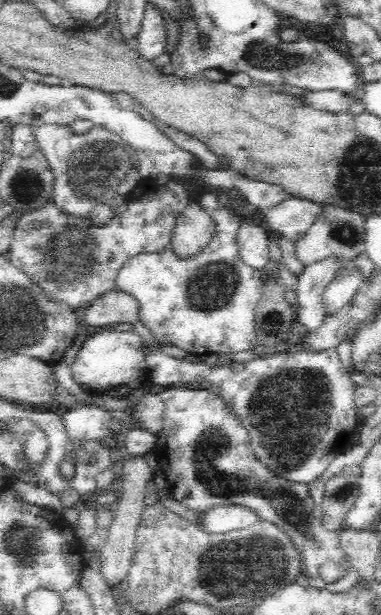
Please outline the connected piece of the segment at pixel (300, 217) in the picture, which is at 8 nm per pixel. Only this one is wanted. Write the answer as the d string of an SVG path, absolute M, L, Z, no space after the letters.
M285 196L276 203L261 208L263 226L269 233L279 233L294 243L302 240L320 213L319 205L296 196Z

